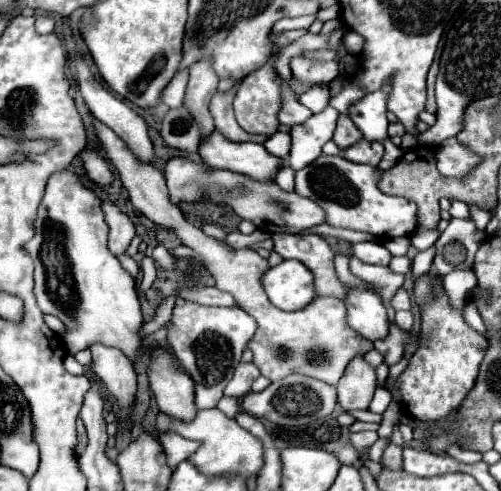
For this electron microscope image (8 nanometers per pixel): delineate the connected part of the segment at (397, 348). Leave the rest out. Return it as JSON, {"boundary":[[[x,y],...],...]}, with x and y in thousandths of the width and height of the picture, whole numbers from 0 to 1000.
{"boundary":[[[778,660],[778,680],[774,680],[774,688],[747,697],[747,709],[766,725],[766,741],[786,745],[790,737],[802,733],[802,721],[806,721],[802,692],[806,692],[806,676],[802,676],[794,664]]]}

